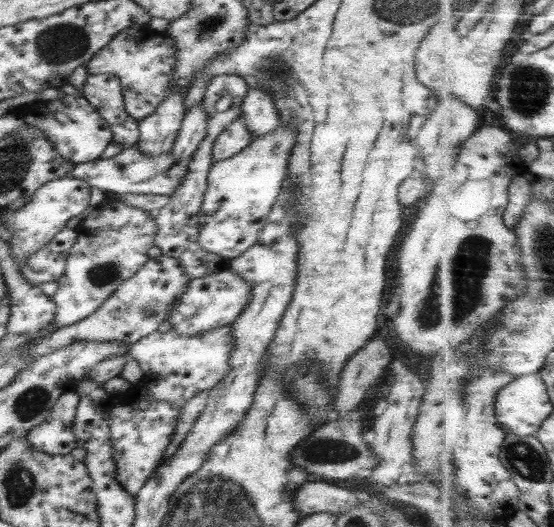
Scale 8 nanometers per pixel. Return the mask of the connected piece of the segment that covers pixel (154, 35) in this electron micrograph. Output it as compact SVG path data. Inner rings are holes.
M126 27L114 35L105 47L86 62L87 72L90 75L111 73L117 76L123 88L125 112L131 118L140 121L152 115L171 91L176 53L178 49L175 40L166 33L150 31L148 28L136 33L133 28Z

